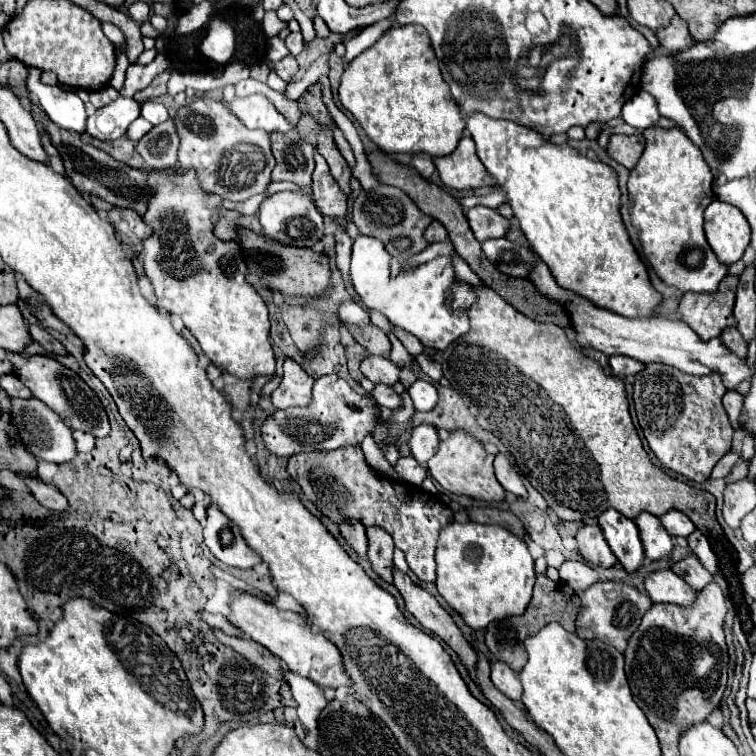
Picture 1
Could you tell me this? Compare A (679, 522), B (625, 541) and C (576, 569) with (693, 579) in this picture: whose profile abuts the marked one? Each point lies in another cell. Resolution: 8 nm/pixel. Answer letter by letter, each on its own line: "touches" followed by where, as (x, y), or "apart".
A: apart
B: apart
C: apart

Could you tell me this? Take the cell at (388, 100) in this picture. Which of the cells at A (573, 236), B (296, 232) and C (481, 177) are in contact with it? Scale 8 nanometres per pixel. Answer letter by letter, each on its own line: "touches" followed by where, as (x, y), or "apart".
A: touches (464, 122)
B: apart
C: touches (451, 152)

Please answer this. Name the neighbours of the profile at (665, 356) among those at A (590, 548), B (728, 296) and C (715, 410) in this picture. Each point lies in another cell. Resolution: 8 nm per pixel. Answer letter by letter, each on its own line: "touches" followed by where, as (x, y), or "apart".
A: apart
B: touches (696, 332)
C: touches (690, 373)

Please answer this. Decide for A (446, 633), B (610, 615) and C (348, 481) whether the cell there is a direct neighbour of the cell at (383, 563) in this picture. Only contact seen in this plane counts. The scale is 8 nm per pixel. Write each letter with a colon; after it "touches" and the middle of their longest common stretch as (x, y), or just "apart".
A: touches (391, 573)
B: apart
C: touches (384, 530)

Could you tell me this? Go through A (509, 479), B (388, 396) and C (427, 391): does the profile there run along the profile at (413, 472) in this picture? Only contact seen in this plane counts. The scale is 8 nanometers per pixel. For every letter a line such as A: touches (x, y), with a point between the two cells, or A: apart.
A: apart
B: apart
C: apart

